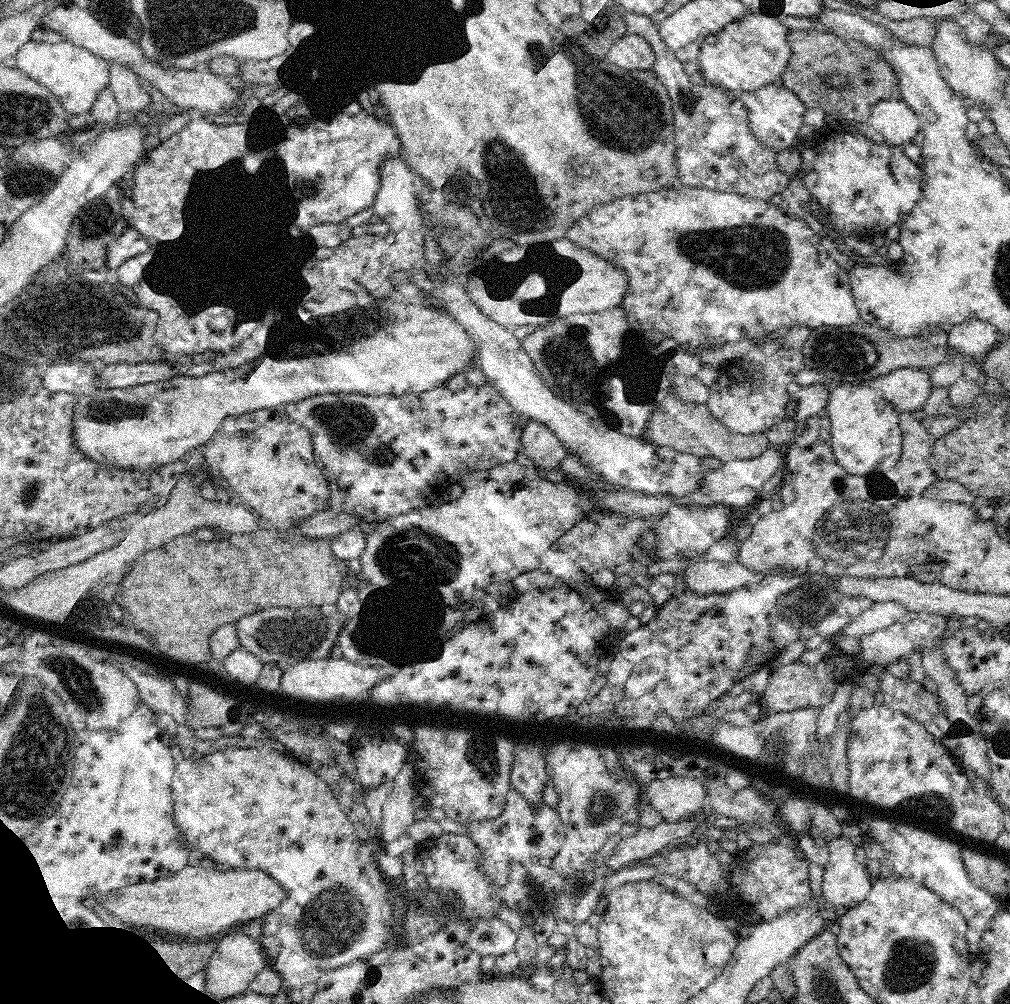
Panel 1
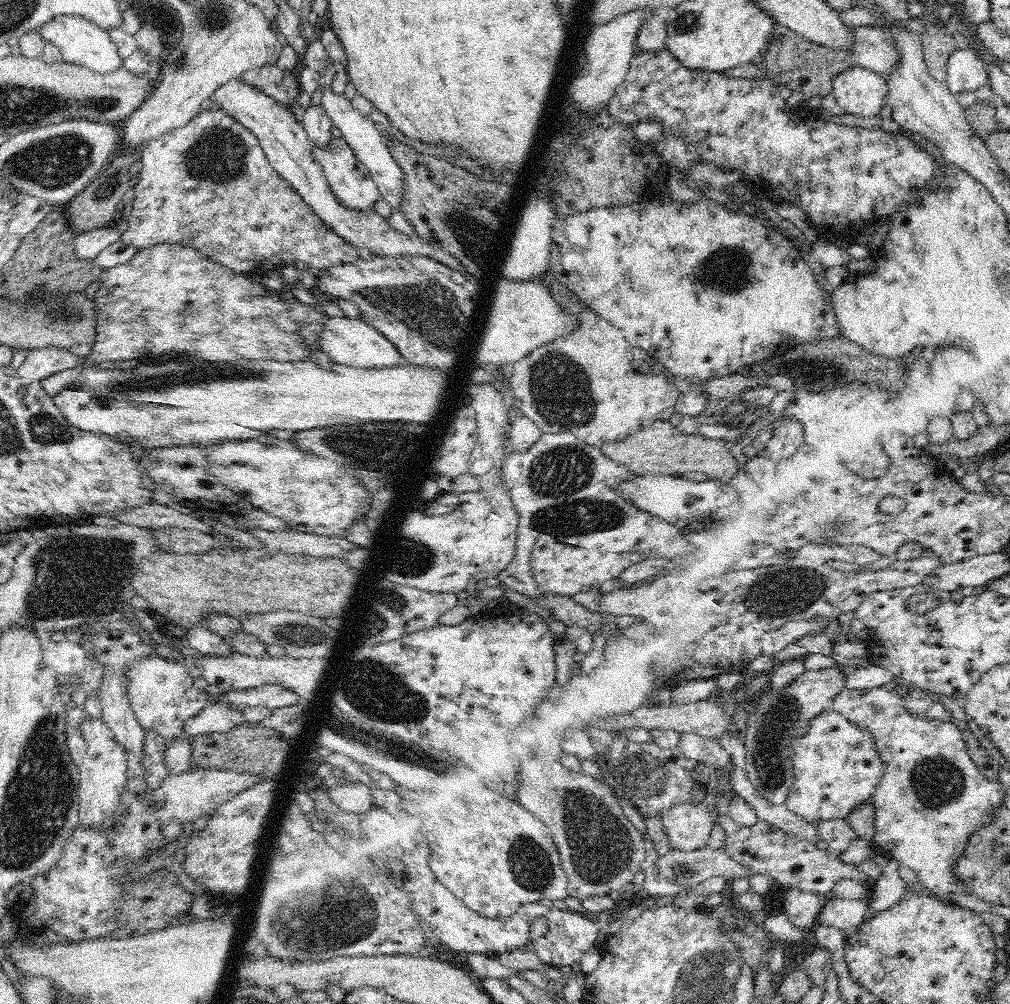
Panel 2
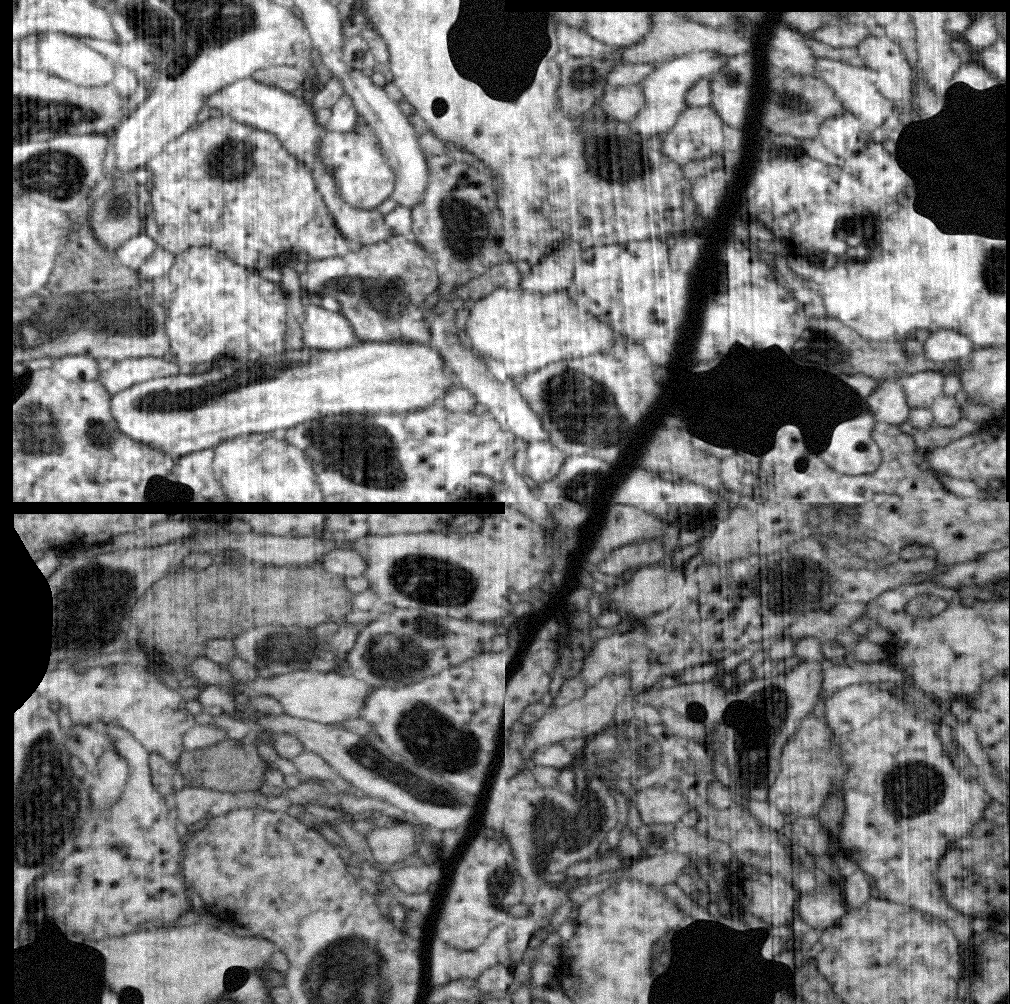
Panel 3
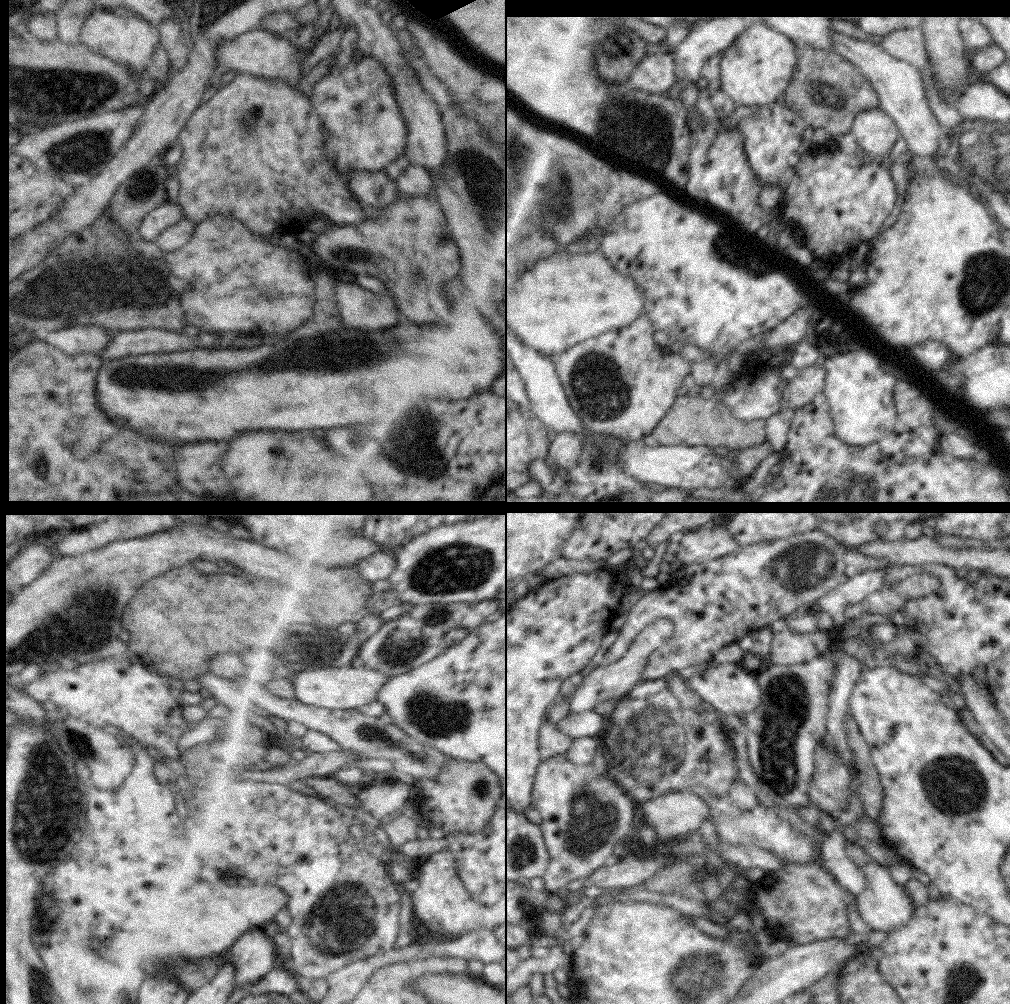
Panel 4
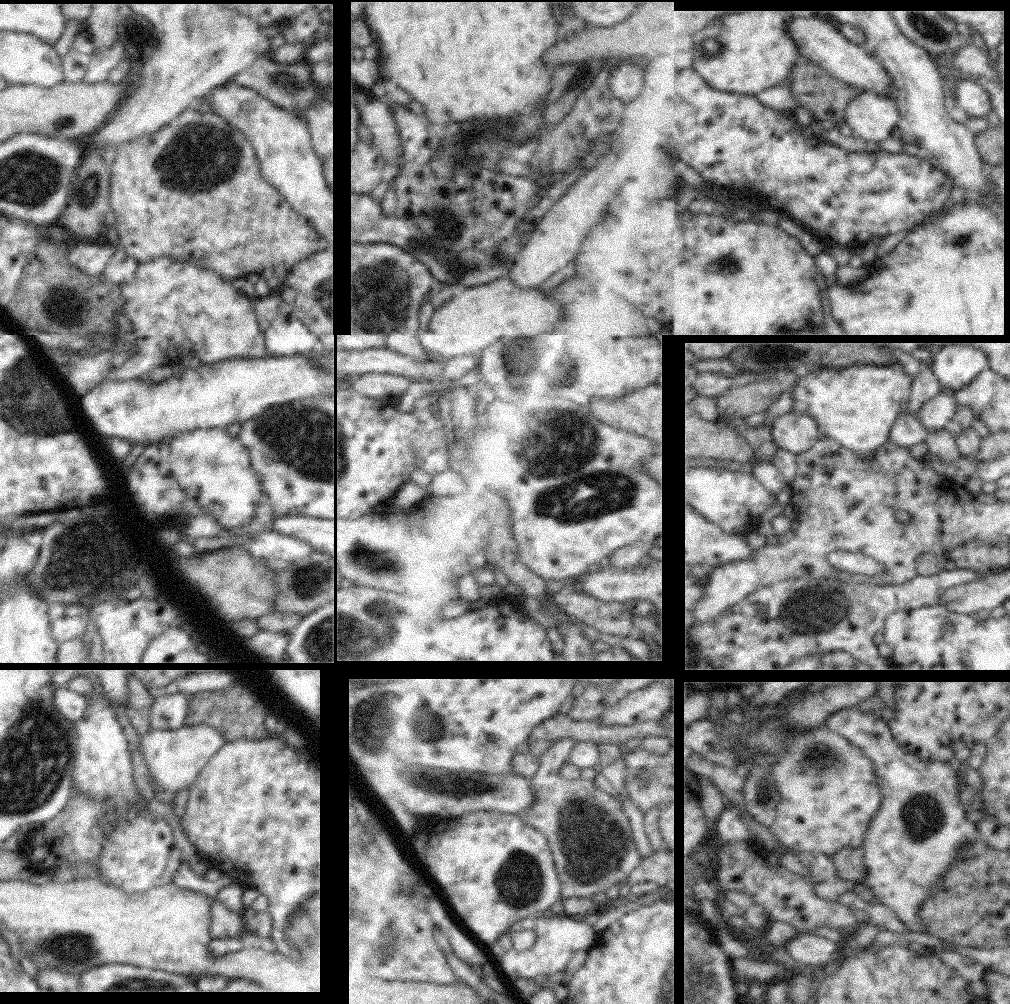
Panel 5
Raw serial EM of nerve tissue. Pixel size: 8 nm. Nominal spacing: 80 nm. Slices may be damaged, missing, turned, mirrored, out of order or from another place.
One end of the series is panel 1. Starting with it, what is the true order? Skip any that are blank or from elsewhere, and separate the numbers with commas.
1, 4, 3, 2, 5

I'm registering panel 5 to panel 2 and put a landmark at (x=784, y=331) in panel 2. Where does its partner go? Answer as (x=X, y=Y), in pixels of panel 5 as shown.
(x=777, y=323)

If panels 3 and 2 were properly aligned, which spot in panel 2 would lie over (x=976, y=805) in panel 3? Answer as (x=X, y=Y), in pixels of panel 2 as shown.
(x=1000, y=797)

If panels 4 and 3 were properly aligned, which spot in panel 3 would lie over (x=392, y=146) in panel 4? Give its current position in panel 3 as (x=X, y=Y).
(x=383, y=195)

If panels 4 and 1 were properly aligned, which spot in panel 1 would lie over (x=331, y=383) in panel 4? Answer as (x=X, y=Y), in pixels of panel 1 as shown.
(x=286, y=368)

